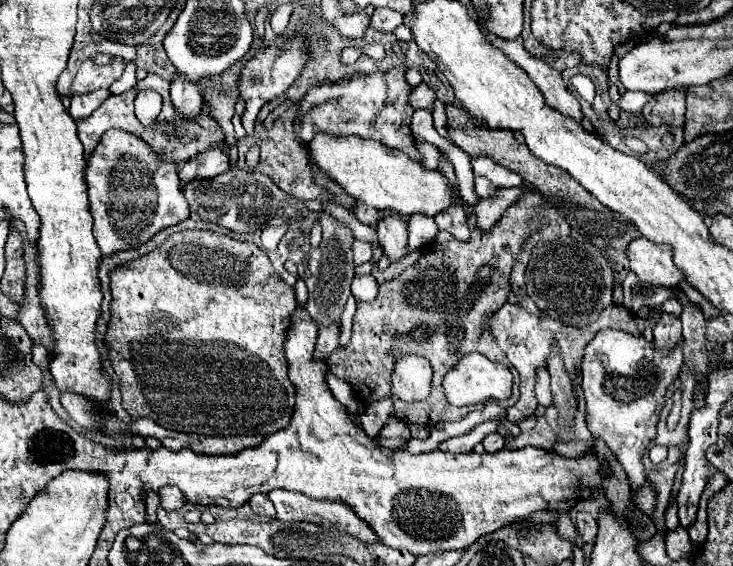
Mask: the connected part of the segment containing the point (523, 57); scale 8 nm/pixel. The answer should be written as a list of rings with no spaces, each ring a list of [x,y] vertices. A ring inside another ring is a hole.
[[[484,31],[486,39],[498,47],[500,51],[504,51],[504,55],[514,61],[520,69],[524,69],[528,73],[528,77],[534,81],[534,85],[540,89],[540,93],[544,95],[548,107],[556,109],[562,115],[568,115],[574,121],[582,121],[582,111],[580,111],[580,103],[578,99],[570,93],[568,85],[562,79],[562,73],[548,67],[542,59],[536,59],[532,53],[528,53],[522,47],[522,39],[514,39],[514,41],[506,41],[506,39],[496,39],[496,35],[492,37],[492,33]]]

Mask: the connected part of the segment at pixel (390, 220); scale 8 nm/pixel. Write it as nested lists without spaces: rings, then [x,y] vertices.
[[[384,217],[378,223],[378,239],[384,255],[390,259],[390,263],[400,261],[404,255],[408,255],[408,229],[398,217]]]

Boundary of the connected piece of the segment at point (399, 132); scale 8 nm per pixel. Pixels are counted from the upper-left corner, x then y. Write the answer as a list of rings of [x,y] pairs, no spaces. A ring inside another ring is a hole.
[[[392,67],[386,73],[376,71],[370,75],[352,75],[350,79],[340,79],[336,83],[322,83],[312,87],[300,99],[298,117],[294,119],[294,133],[304,147],[314,139],[316,133],[326,133],[332,137],[356,135],[362,139],[376,139],[386,147],[400,149],[412,157],[422,159],[416,149],[416,139],[410,131],[410,121],[414,109],[408,105],[410,85],[406,81],[406,67]]]

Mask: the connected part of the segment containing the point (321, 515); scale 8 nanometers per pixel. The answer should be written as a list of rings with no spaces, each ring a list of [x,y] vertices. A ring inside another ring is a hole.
[[[270,491],[268,497],[276,507],[278,519],[310,521],[324,527],[336,527],[348,535],[356,535],[358,539],[378,543],[376,535],[372,535],[372,529],[342,503],[308,499],[306,495],[298,495],[296,491]]]

